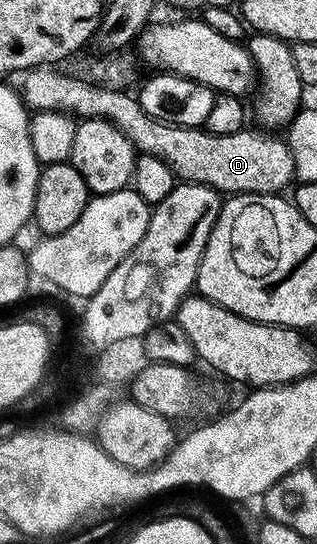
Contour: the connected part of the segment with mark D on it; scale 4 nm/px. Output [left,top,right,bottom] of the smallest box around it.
[19,66,294,196]

